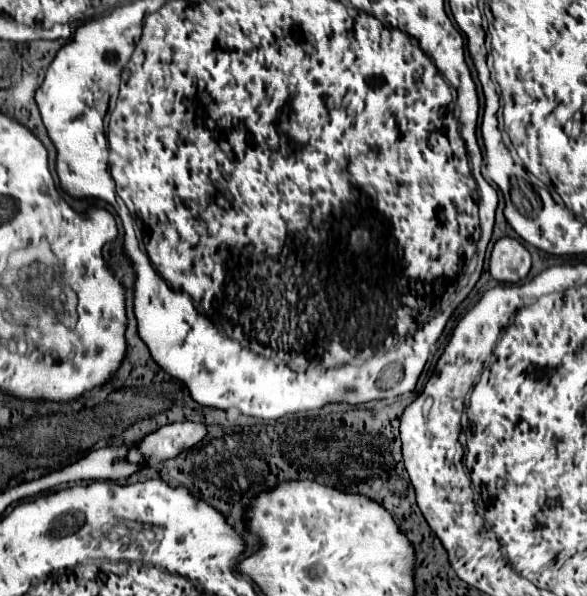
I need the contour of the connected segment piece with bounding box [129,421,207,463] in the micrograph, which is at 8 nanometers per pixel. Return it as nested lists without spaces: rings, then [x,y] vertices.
[[[183,421],[183,423],[169,423],[155,433],[149,433],[137,443],[137,449],[129,453],[129,459],[137,463],[139,459],[147,459],[149,463],[177,457],[181,451],[197,445],[203,435],[207,433],[207,427],[203,423]]]

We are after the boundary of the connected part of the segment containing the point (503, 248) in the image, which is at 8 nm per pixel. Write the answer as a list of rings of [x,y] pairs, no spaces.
[[[501,237],[489,259],[491,277],[501,283],[519,283],[527,277],[531,269],[531,255],[529,251],[511,237]]]

